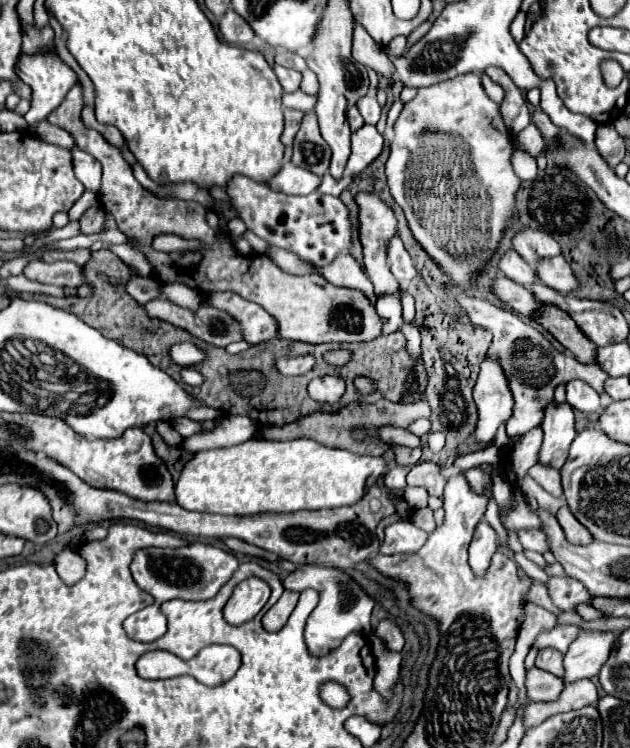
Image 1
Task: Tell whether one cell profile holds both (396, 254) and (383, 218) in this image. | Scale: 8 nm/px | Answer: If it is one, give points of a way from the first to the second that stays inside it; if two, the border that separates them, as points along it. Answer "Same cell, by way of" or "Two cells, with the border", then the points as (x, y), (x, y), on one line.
Two cells, with the border (398, 233), (394, 233), (394, 236), (390, 237), (388, 245), (386, 245), (386, 259), (389, 270), (393, 274), (394, 279), (400, 284), (400, 287)

